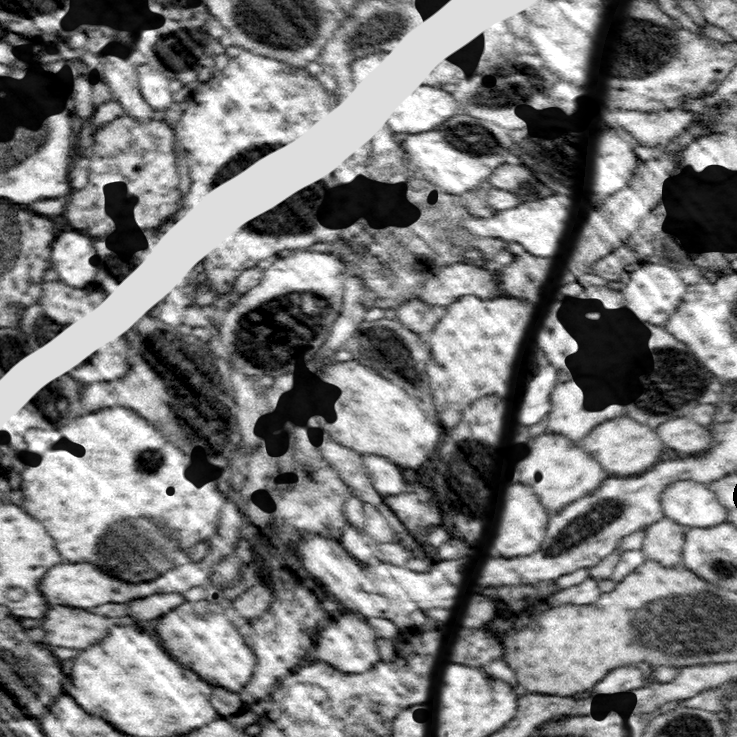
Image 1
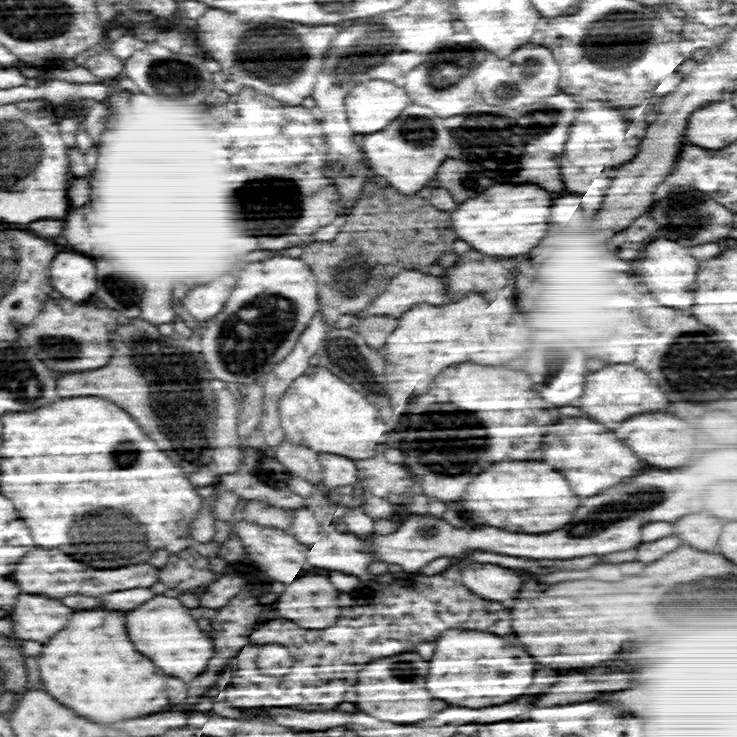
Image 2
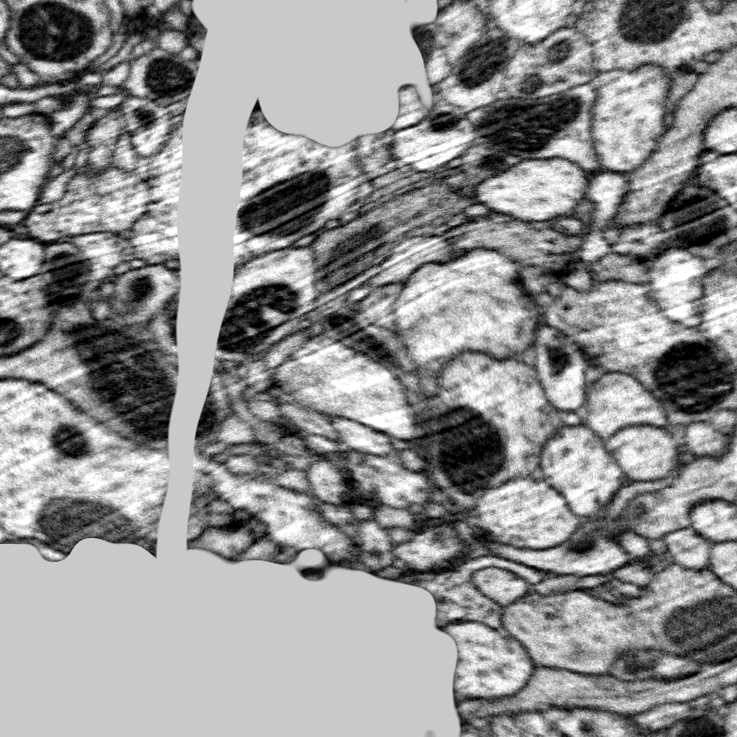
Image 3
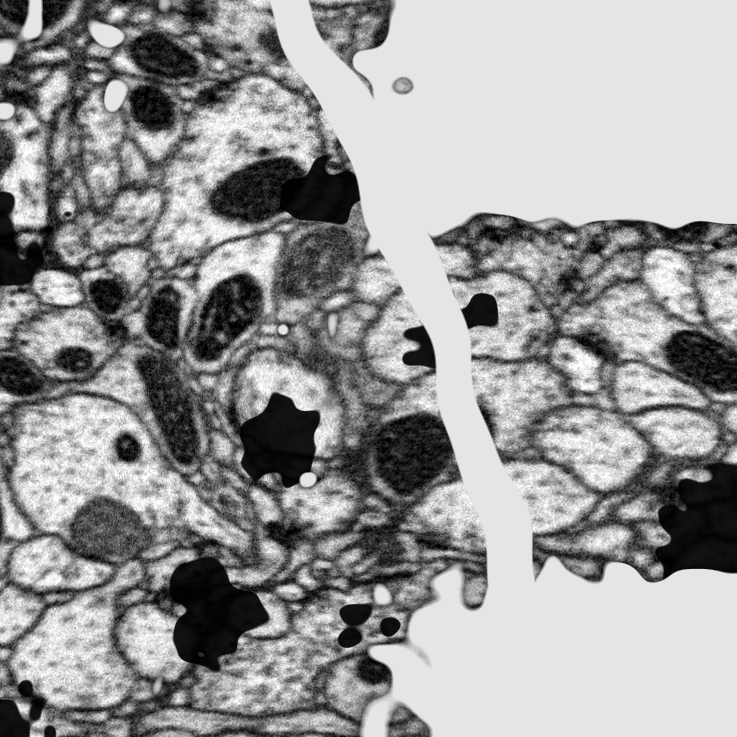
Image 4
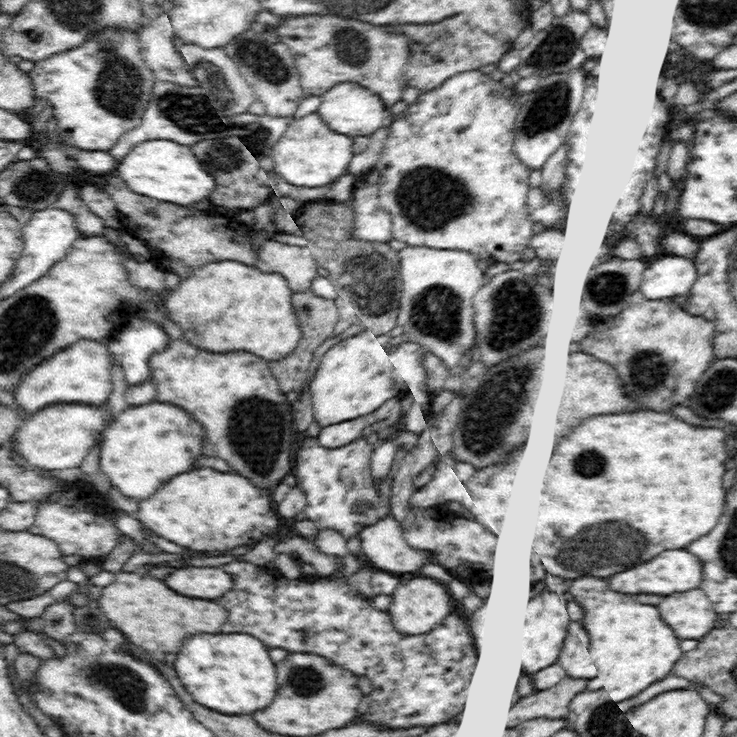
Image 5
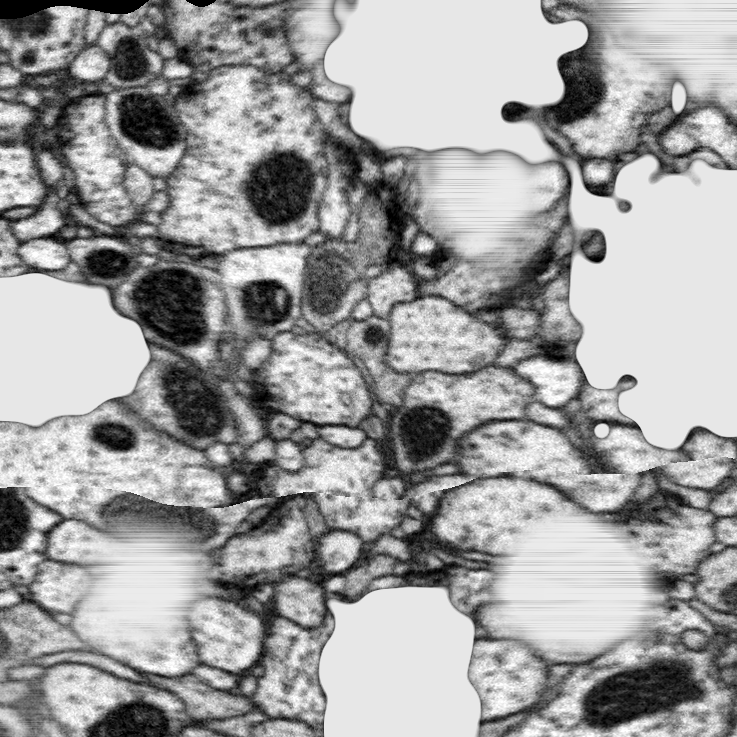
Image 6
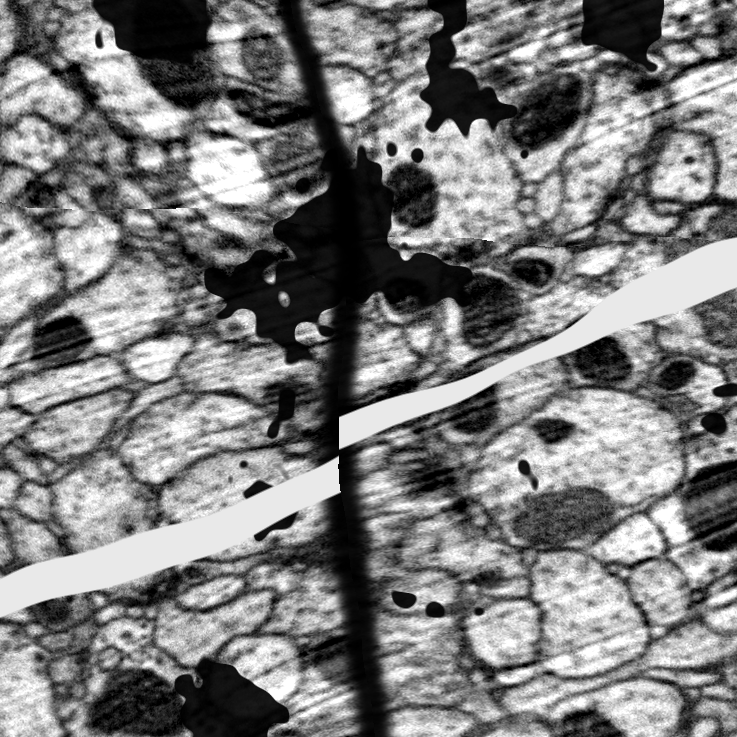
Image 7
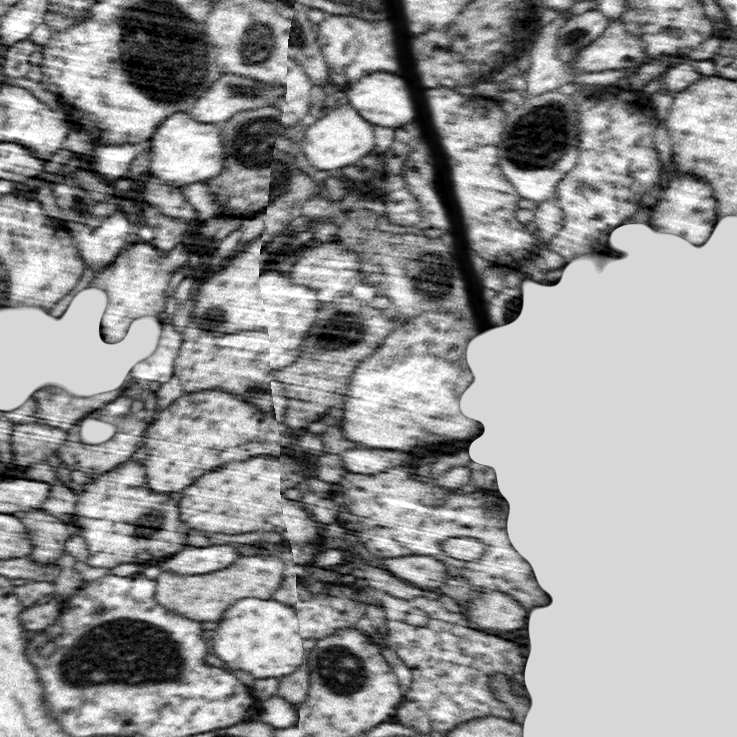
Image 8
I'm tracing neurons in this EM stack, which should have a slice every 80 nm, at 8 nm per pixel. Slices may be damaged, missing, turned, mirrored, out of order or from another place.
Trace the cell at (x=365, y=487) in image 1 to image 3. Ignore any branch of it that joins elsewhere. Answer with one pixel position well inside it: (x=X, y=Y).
(x=314, y=423)

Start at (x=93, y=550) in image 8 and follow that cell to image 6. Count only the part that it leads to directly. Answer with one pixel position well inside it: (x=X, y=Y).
(x=664, y=540)

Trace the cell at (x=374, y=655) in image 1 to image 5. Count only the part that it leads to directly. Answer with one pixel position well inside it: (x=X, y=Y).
(x=415, y=607)

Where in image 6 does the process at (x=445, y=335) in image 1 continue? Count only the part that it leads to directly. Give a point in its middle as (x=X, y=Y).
(x=434, y=337)

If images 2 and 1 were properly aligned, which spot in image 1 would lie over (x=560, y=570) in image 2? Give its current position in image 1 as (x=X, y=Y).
(x=538, y=595)

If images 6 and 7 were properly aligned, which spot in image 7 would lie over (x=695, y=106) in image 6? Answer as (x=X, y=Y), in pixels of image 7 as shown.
(x=39, y=57)

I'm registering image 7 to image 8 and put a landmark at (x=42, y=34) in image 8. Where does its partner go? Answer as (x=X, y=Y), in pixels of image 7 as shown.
(x=55, y=6)

